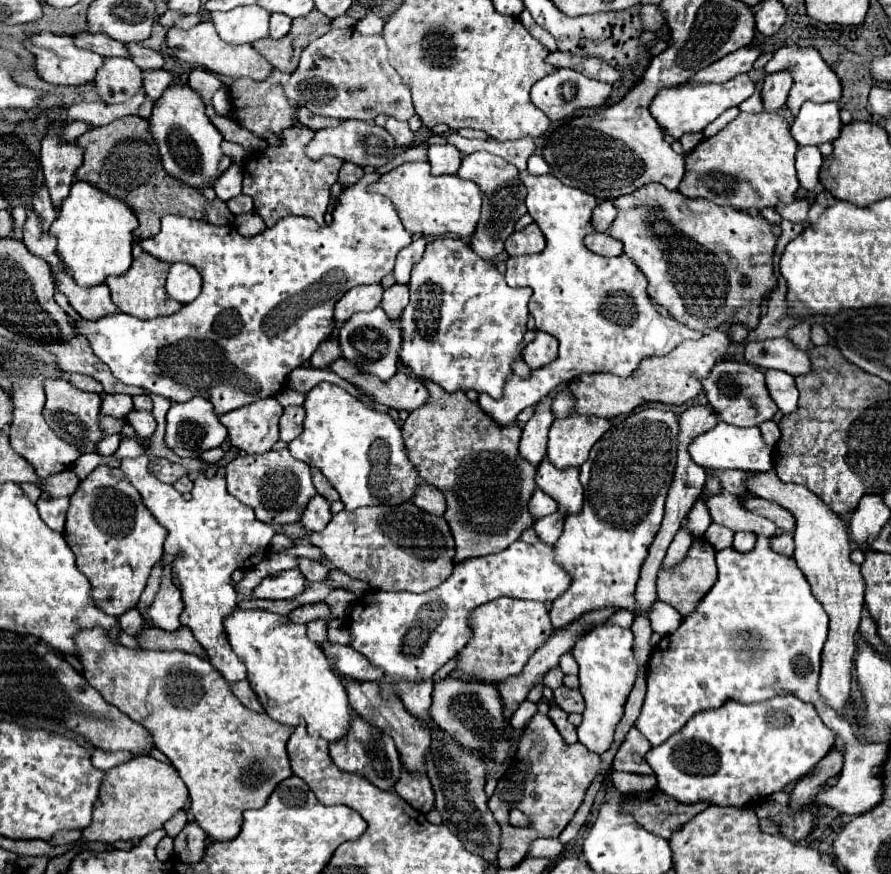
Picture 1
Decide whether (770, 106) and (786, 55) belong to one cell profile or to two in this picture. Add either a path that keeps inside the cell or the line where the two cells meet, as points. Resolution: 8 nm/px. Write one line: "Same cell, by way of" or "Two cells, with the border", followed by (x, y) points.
Two cells, with the border (767, 75), (787, 71), (792, 76), (793, 87), (791, 88), (791, 90), (789, 90), (789, 95), (786, 101), (786, 107)

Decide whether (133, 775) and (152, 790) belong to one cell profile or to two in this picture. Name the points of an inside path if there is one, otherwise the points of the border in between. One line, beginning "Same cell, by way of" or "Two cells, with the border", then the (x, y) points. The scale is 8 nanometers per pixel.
Same cell, by way of (143, 785)

